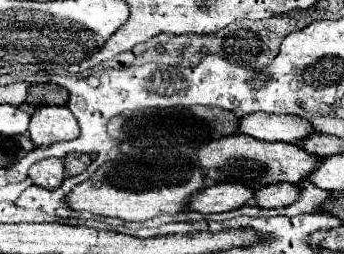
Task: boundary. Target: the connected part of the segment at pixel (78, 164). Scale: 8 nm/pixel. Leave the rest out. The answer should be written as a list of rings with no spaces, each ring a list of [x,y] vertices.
[[[69,153],[65,159],[65,173],[67,175],[79,175],[91,165],[91,157],[83,153]]]

